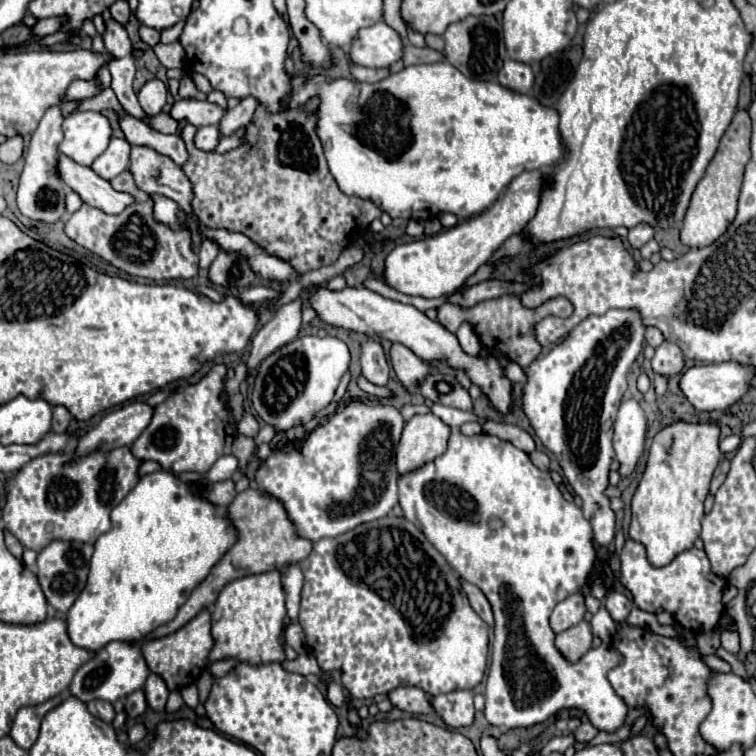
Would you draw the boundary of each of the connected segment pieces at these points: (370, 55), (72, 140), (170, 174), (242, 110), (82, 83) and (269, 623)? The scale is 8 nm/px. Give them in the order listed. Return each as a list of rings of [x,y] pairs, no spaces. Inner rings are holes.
[[[378,22],[370,28],[360,30],[358,38],[352,42],[352,60],[360,66],[370,68],[392,68],[402,60],[404,40],[386,22]]]
[[[74,112],[64,118],[64,140],[58,150],[82,166],[90,166],[112,138],[110,120],[102,112]]]
[[[132,146],[130,170],[138,188],[150,194],[172,198],[188,214],[192,212],[192,182],[182,172],[182,168],[174,164],[168,156],[162,156],[146,146]]]
[[[252,96],[242,98],[240,104],[236,108],[232,108],[232,110],[228,110],[226,116],[222,118],[222,122],[220,122],[222,136],[230,136],[240,126],[246,126],[250,122],[250,118],[252,118],[252,114],[254,114],[256,108],[258,108],[256,98],[252,98]]]
[[[98,72],[98,80],[86,82],[86,80],[74,80],[66,92],[64,98],[68,100],[84,100],[96,96],[100,90],[110,86],[110,74],[108,72]]]
[[[278,570],[244,576],[228,582],[212,608],[212,638],[214,646],[208,654],[210,662],[236,658],[252,666],[286,660],[280,636],[286,620],[286,604],[282,590],[282,574]]]

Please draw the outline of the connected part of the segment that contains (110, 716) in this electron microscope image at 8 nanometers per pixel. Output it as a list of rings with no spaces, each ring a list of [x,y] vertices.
[[[94,700],[92,706],[94,706],[94,710],[96,710],[94,714],[96,714],[100,720],[104,720],[104,722],[112,722],[112,720],[114,720],[114,708],[112,708],[110,702]]]

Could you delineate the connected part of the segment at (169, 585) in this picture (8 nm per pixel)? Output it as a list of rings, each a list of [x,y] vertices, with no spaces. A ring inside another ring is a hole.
[[[154,472],[140,478],[136,488],[112,510],[112,528],[94,544],[94,556],[86,588],[66,614],[70,640],[86,650],[100,650],[114,640],[142,640],[148,632],[170,622],[176,610],[188,600],[188,594],[208,576],[208,570],[236,542],[236,532],[228,516],[216,514],[216,508],[188,490],[188,484],[172,472]]]

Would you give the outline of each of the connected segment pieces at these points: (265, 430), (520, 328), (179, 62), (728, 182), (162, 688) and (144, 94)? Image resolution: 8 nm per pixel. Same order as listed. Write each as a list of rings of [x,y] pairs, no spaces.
[[[263,424],[258,432],[258,435],[254,438],[256,447],[261,443],[269,444],[273,437],[277,434],[271,425]]]
[[[504,294],[500,298],[482,300],[470,308],[462,308],[458,304],[446,302],[446,304],[438,306],[436,312],[438,312],[440,324],[444,328],[448,328],[450,332],[456,332],[458,326],[462,324],[462,320],[468,320],[468,324],[474,328],[478,340],[492,356],[506,356],[512,362],[518,362],[522,368],[526,368],[530,362],[534,362],[540,356],[540,350],[542,350],[542,346],[536,342],[536,338],[532,334],[532,326],[546,316],[570,316],[572,304],[560,296],[560,298],[550,298],[548,302],[542,302],[536,308],[526,308],[520,302],[518,294]]]
[[[158,42],[156,46],[152,46],[152,50],[166,68],[184,68],[184,48],[178,42],[172,44]]]
[[[738,110],[732,118],[732,124],[724,132],[720,146],[708,164],[706,174],[698,182],[692,200],[688,204],[684,224],[680,228],[680,242],[688,248],[700,248],[700,246],[710,246],[714,240],[718,240],[726,228],[732,224],[736,216],[736,204],[738,204],[738,194],[742,186],[742,176],[744,176],[744,166],[750,160],[750,116],[746,110]]]
[[[150,674],[146,684],[144,684],[144,694],[146,694],[146,702],[152,710],[162,712],[166,706],[166,698],[168,698],[168,688],[164,684],[164,680],[156,674]]]
[[[160,80],[146,82],[138,92],[138,102],[142,110],[150,116],[156,116],[162,112],[162,108],[166,106],[166,98],[168,98],[168,90]]]

